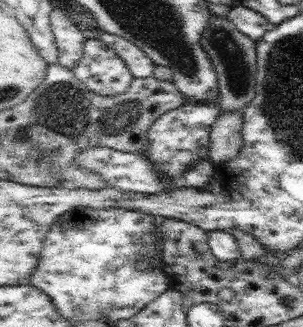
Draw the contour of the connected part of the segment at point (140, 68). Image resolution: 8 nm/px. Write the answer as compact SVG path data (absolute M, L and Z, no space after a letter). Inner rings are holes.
M102 31L101 39L121 54L135 77L150 78L155 76L158 63L142 47L124 37L105 31Z

